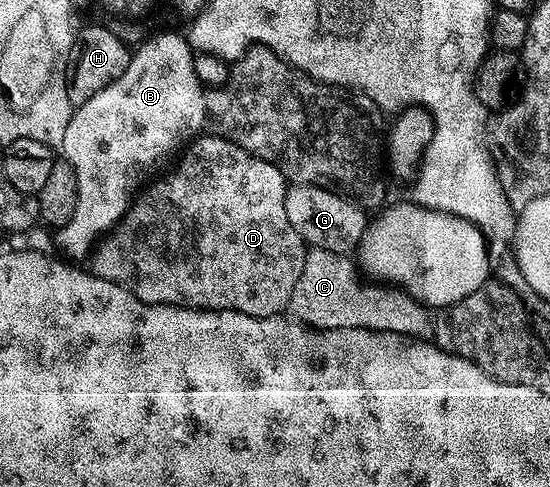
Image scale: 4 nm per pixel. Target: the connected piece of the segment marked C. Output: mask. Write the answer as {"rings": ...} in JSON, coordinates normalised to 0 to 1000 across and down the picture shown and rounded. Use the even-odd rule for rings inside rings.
{"rings":[[[564,509],[558,511],[556,517],[556,532],[553,534],[553,550],[545,550],[545,575],[542,577],[542,587],[538,591],[531,591],[531,608],[527,610],[527,624],[524,630],[525,643],[529,647],[538,649],[540,659],[560,667],[560,669],[569,669],[573,678],[602,678],[604,674],[662,674],[664,678],[696,678],[698,682],[720,682],[722,686],[733,686],[735,690],[742,690],[744,694],[765,694],[769,698],[782,698],[787,696],[789,690],[789,657],[784,645],[784,639],[780,634],[776,634],[776,630],[769,628],[765,620],[758,620],[755,616],[755,612],[749,610],[747,604],[740,604],[736,595],[725,595],[707,583],[665,583],[665,585],[673,585],[673,587],[655,587],[649,579],[647,573],[644,573],[644,554],[645,548],[640,544],[638,538],[638,546],[636,548],[636,538],[635,538],[635,528],[613,522],[611,517],[604,517],[602,513],[580,513],[576,509]]]}

